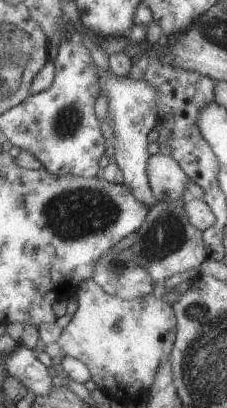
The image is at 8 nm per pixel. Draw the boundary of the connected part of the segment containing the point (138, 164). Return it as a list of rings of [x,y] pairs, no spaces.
[[[95,65],[97,70],[97,97],[106,97],[107,116],[110,115],[110,124],[113,129],[115,142],[115,164],[123,173],[123,183],[127,190],[135,196],[137,202],[149,206],[155,203],[152,192],[148,186],[147,179],[147,134],[153,129],[155,124],[155,92],[147,84],[144,76],[139,80],[121,78],[112,74],[107,68],[102,69]]]

